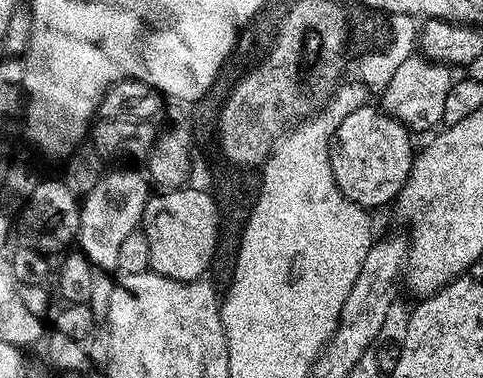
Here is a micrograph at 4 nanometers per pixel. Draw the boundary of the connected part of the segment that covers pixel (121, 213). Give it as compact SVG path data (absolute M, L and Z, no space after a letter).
M111 167L103 178L93 187L93 191L82 194L80 204L80 225L77 245L91 261L95 271L101 269L119 269L121 243L131 232L143 223L143 212L148 197L152 196L153 185L142 172L135 167Z

